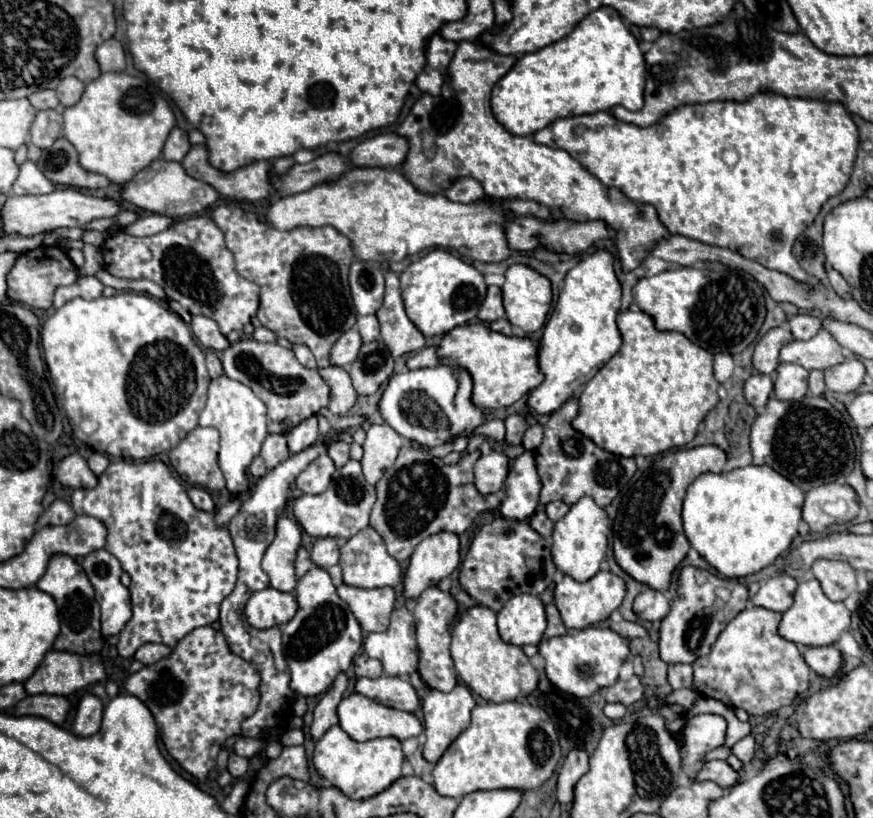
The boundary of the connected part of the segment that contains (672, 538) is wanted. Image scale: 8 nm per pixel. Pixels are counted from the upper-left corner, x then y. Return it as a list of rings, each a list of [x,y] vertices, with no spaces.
[[[715,444],[665,452],[623,492],[619,512],[613,520],[613,552],[617,564],[629,576],[655,590],[665,590],[669,586],[673,570],[689,550],[681,524],[685,490],[697,476],[705,472],[721,472],[725,460],[725,452]]]

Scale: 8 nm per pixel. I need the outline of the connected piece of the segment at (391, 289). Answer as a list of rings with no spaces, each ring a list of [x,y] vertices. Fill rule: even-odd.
[[[385,272],[385,300],[377,310],[377,318],[381,324],[381,340],[393,358],[425,348],[423,334],[405,314],[399,278],[395,272]]]

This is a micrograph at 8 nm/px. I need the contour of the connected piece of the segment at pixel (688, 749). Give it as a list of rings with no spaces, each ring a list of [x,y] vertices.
[[[699,714],[689,718],[683,728],[681,756],[691,778],[703,766],[703,756],[725,742],[727,722],[715,714]]]

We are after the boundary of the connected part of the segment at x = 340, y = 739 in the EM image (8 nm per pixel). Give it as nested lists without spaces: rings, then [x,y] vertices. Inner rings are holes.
[[[341,726],[329,728],[325,736],[315,744],[313,764],[319,776],[327,778],[345,796],[363,800],[391,786],[401,776],[401,764],[405,756],[401,752],[401,742],[397,738],[375,738],[367,742],[355,742]]]

